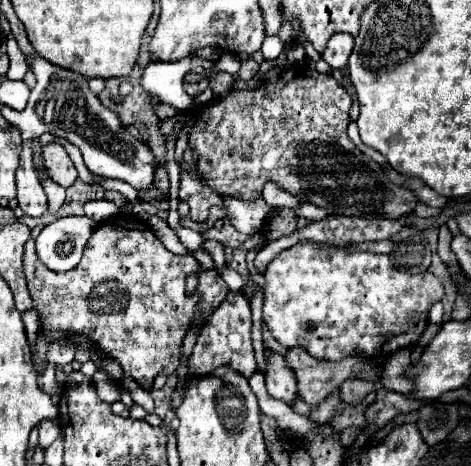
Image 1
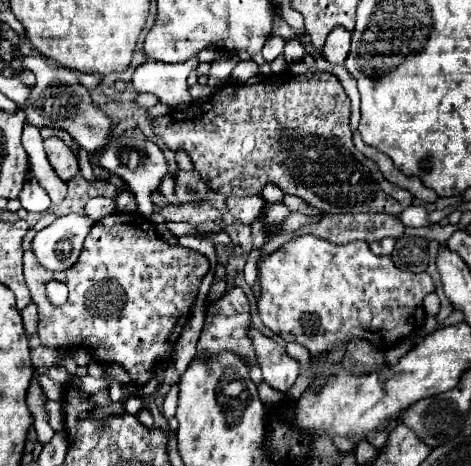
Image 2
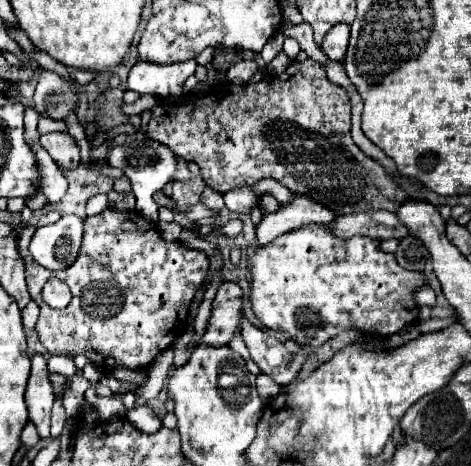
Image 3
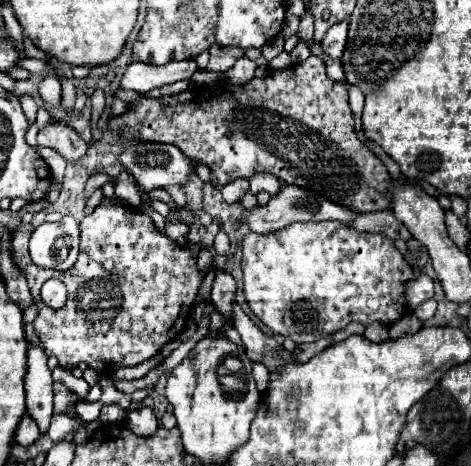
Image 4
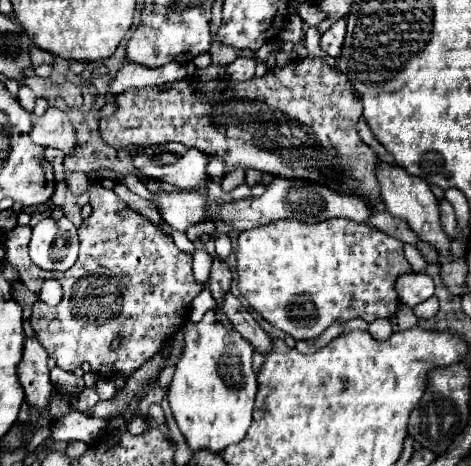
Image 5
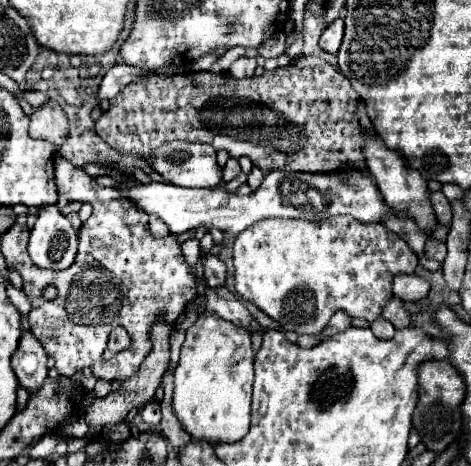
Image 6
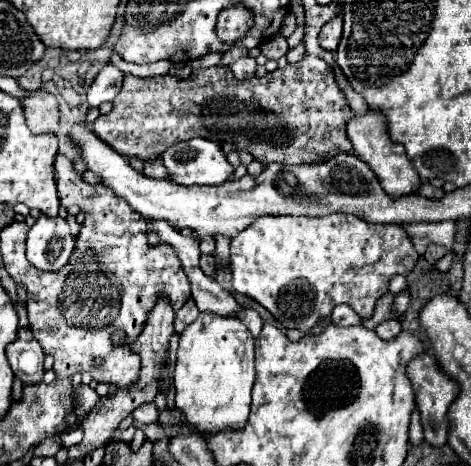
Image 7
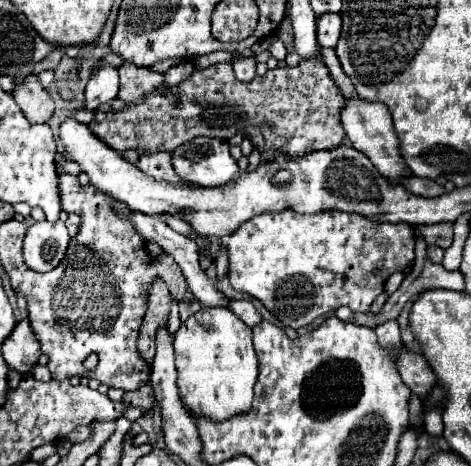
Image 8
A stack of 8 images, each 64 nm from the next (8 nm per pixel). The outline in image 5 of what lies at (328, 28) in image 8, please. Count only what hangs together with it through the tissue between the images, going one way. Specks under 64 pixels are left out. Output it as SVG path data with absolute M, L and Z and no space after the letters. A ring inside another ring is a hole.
M340 18L338 22L334 22L334 24L330 26L330 30L326 30L326 32L322 34L322 40L320 40L322 50L324 50L328 56L338 58L338 56L340 56L340 50L342 50L344 34L346 34L346 20Z

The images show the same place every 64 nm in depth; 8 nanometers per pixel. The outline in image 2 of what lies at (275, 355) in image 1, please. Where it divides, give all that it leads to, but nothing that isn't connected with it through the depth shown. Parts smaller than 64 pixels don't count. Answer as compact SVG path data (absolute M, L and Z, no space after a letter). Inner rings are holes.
M256 328L248 330L248 338L252 340L252 346L256 350L256 362L264 372L264 380L272 388L288 392L300 374L300 362L290 358L278 342L264 336Z

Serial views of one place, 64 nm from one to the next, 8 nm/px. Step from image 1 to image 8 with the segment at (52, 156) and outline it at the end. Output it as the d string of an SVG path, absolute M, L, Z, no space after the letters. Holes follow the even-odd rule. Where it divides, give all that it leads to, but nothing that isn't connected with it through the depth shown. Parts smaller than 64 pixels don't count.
M28 74L22 84L16 84L12 96L14 96L16 104L20 106L20 110L32 122L48 122L48 118L54 112L54 102L46 94L46 90L40 84L40 78L36 74Z

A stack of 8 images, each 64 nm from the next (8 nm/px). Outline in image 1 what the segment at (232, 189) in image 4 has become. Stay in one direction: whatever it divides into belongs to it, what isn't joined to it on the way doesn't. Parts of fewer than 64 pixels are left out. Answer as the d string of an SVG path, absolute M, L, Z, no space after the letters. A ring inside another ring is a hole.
M228 198L226 200L226 210L228 210L228 218L230 222L244 234L256 234L262 230L268 214L270 214L270 206L262 200L240 200L240 198Z

